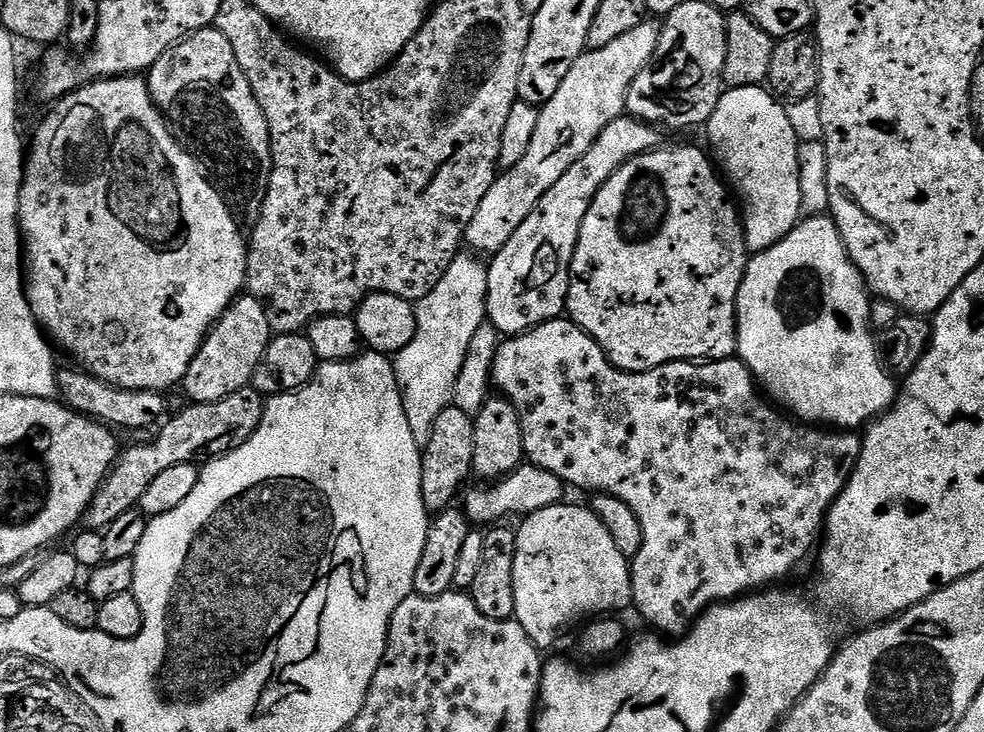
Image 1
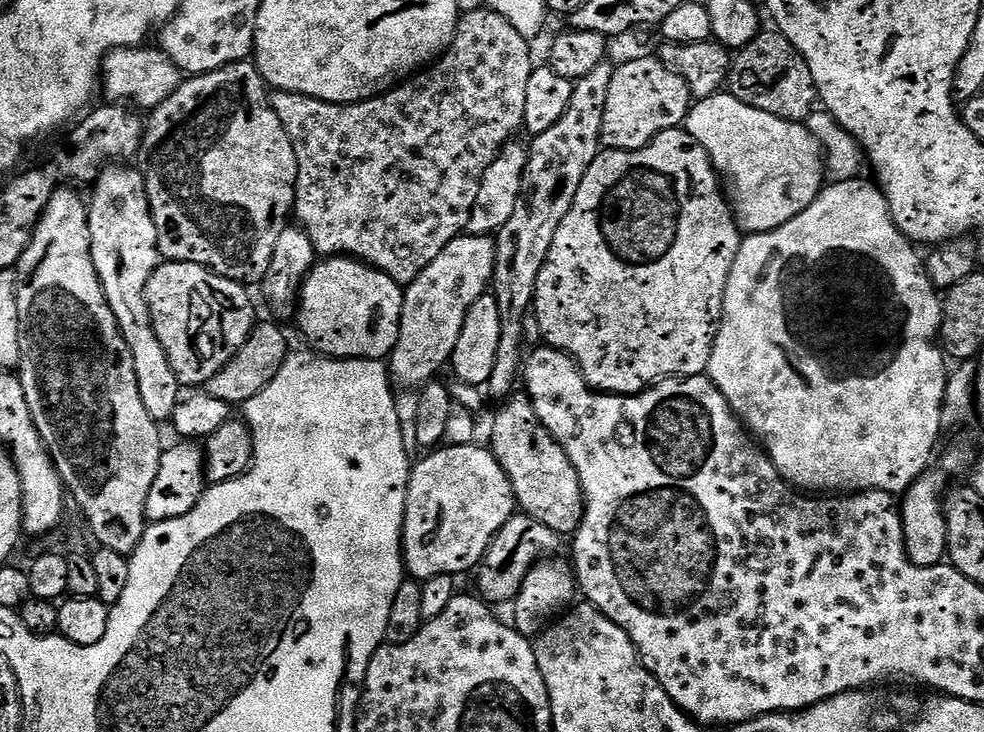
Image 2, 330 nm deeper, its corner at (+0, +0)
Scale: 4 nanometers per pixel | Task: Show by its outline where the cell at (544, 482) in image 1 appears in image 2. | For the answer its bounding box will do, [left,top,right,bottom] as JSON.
[400,442,517,582]

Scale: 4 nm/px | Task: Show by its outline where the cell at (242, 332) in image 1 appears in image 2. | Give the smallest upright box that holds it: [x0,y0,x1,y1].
[144,262,254,385]

